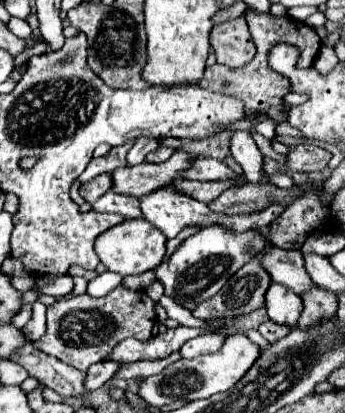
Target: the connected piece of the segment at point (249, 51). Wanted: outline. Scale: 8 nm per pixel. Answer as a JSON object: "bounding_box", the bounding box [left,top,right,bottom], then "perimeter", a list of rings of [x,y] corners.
{"bounding_box":[210,16,256,68],"perimeter":[[[244,16],[214,26],[210,32],[210,44],[218,64],[228,68],[242,68],[242,64],[248,64],[256,52]]]}

